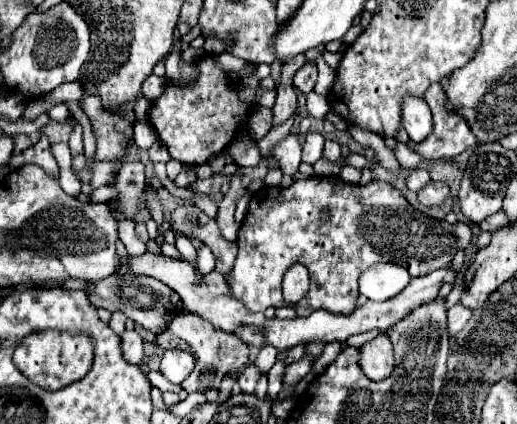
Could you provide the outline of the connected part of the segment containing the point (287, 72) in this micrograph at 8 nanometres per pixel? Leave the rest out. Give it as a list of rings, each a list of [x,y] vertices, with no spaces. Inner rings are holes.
[[[297,56],[289,62],[283,64],[283,76],[281,76],[281,86],[277,90],[277,100],[273,106],[273,126],[281,126],[287,122],[297,108],[297,94],[293,88],[293,74],[305,64],[305,56]]]

